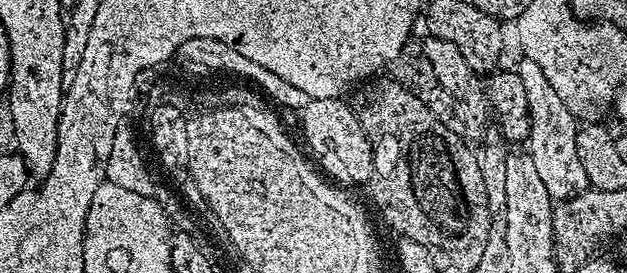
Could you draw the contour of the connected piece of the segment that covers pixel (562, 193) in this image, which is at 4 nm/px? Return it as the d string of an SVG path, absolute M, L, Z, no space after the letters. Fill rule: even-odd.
M525 60L516 71L523 80L523 88L527 88L527 108L531 112L531 128L527 139L527 153L535 160L535 169L547 192L554 200L573 198L584 190L590 189L587 172L583 170L583 160L579 160L577 147L577 131L579 122L575 115L559 100L559 92L551 88L551 80L543 76L543 68L539 64Z

